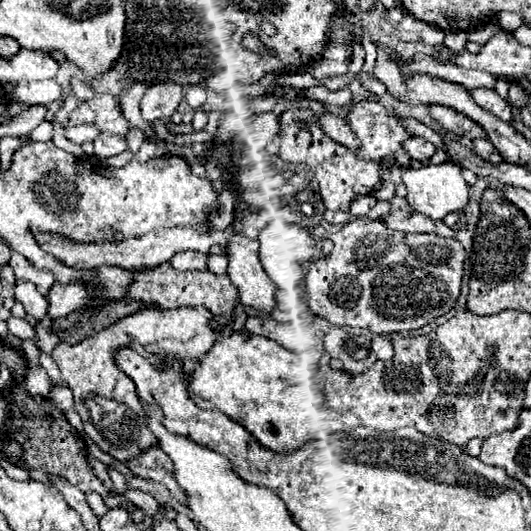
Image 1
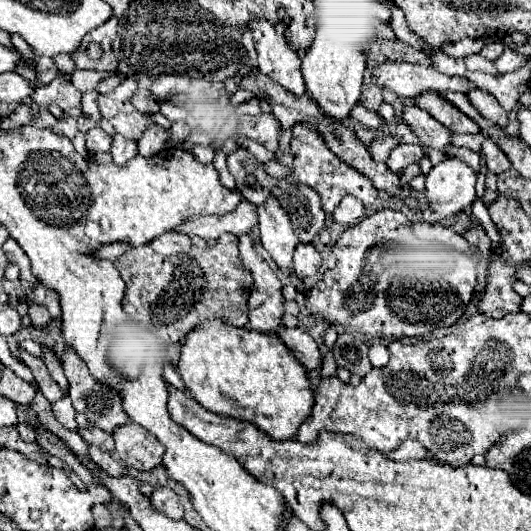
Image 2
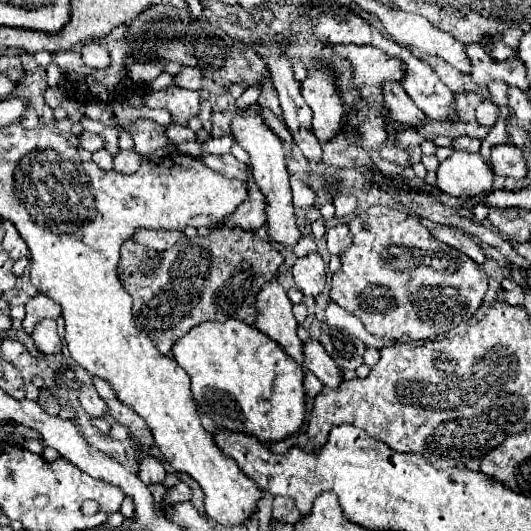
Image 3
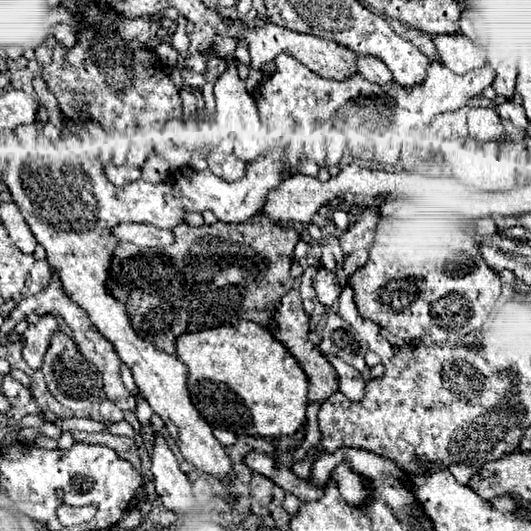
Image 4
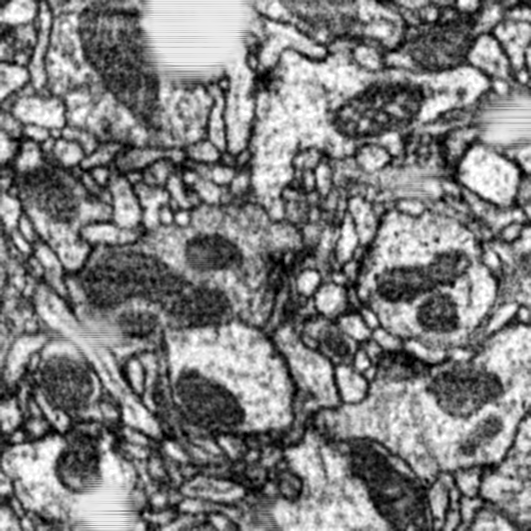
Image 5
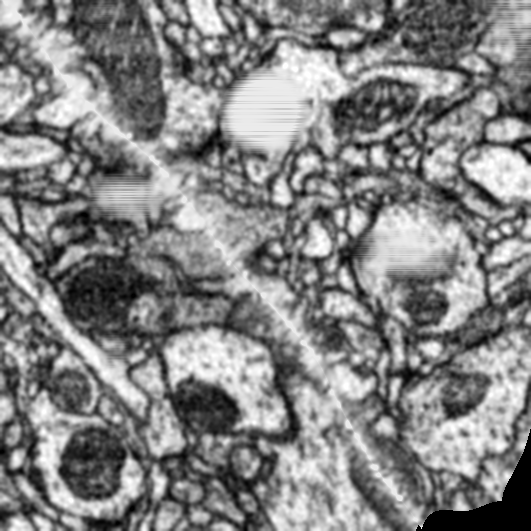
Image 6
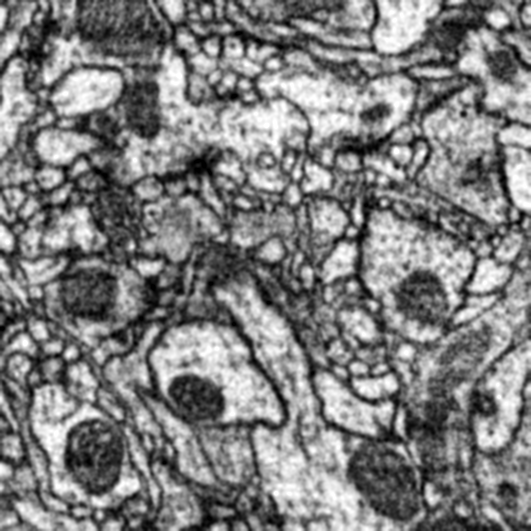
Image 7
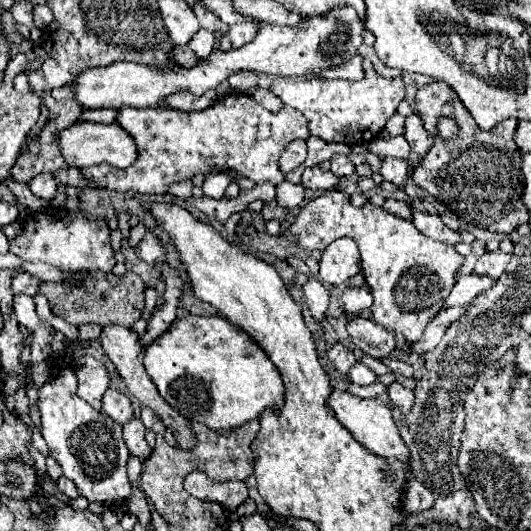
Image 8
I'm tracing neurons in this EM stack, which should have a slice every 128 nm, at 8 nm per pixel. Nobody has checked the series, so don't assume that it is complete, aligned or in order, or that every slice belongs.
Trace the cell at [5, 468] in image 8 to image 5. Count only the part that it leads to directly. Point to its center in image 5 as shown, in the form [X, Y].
[10, 415]

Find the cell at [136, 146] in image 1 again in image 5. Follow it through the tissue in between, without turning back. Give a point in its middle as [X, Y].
[127, 212]

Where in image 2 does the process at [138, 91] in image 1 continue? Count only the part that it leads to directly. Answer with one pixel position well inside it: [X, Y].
[154, 139]

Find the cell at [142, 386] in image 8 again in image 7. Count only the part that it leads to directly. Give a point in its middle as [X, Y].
[190, 460]

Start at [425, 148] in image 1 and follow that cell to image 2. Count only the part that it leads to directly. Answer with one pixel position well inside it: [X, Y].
[403, 155]

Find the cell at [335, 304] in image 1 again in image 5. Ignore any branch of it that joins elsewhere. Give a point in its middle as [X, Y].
[424, 275]

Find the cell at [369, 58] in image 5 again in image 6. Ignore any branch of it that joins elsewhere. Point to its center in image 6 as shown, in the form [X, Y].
[340, 38]

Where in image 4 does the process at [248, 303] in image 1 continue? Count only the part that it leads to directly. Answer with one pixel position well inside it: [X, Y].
[289, 325]

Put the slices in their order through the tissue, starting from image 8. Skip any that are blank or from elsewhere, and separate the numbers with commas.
8, 7, 6, 5, 4, 3, 2, 1

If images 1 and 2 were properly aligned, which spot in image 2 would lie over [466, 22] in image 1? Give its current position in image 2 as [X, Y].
[468, 28]

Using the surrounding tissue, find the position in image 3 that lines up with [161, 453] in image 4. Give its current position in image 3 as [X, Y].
[154, 453]

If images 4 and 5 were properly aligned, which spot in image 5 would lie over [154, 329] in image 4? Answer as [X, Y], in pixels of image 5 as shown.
[147, 329]

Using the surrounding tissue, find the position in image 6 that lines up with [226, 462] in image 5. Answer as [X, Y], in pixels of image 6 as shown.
[230, 467]

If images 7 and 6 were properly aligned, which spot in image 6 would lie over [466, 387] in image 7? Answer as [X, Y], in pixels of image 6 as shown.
[462, 382]

